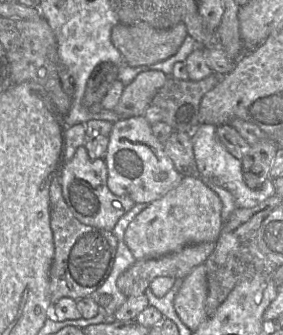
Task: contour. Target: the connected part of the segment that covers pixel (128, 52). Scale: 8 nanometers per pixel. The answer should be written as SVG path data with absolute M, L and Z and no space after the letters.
M181 21L168 29L158 29L148 23L132 25L117 23L111 31L111 41L131 67L162 62L177 53L188 36Z

